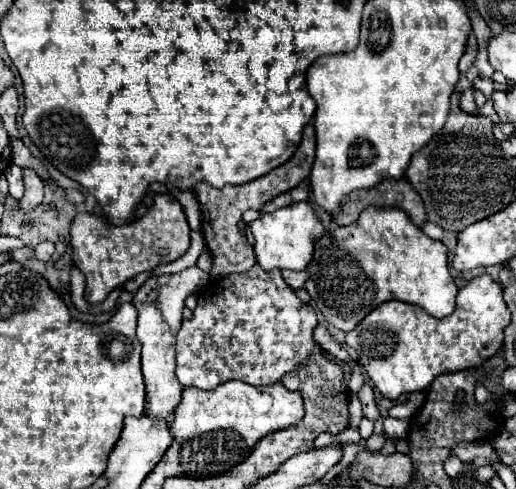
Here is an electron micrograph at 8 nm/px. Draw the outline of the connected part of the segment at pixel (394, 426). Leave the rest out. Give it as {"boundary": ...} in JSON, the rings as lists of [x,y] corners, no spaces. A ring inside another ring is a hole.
{"boundary":[[[385,418],[385,434],[403,438],[403,434],[405,434],[405,432],[407,432],[407,422],[405,422],[405,420],[397,420],[397,418]]]}

